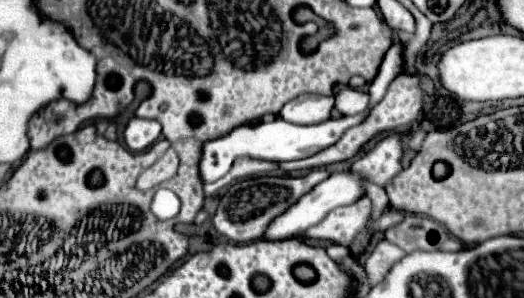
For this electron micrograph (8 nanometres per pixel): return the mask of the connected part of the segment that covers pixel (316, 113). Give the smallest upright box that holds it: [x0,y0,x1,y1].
[280,95,334,125]

